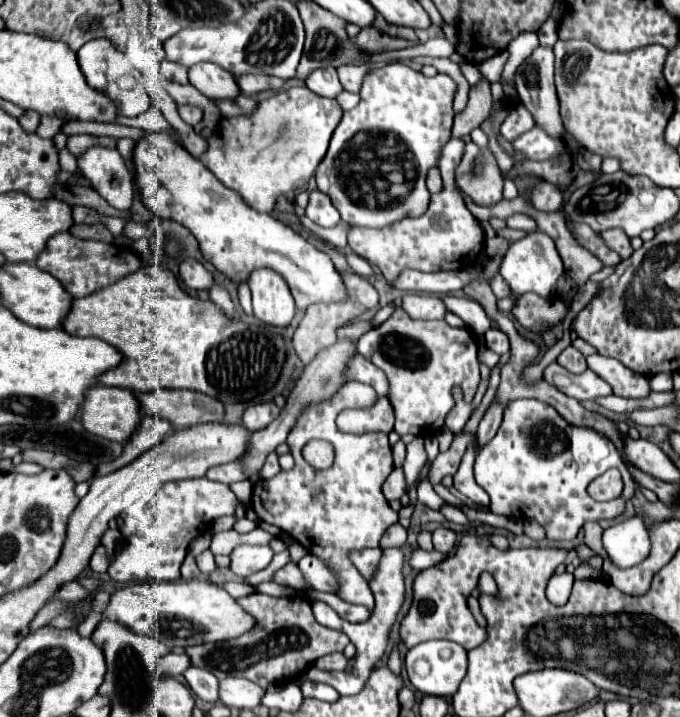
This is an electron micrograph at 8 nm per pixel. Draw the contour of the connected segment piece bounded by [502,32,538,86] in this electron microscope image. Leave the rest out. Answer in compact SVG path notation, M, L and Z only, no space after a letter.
M524 32L510 42L510 46L508 46L510 60L506 64L506 70L502 72L502 80L506 84L514 86L514 74L516 74L518 66L534 52L534 48L538 48L538 34L536 32Z

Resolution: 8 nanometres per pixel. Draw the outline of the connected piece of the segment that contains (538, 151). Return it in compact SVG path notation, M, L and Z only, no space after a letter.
M532 128L530 132L522 134L512 146L514 146L514 150L524 152L530 160L548 160L552 156L558 156L564 150L562 140L550 138L540 128Z

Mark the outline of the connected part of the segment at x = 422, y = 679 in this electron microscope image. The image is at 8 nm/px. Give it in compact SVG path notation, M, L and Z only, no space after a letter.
M430 640L430 642L422 642L414 648L408 650L406 654L406 672L408 678L412 682L412 686L416 690L420 690L422 694L434 694L434 696L446 696L452 698L462 682L462 678L466 676L468 670L468 652L454 644L454 642L446 642L446 640Z

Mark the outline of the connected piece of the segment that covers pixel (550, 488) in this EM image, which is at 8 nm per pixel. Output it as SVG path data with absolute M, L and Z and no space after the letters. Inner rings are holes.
M514 400L506 406L502 426L498 428L496 436L476 456L474 476L476 476L476 482L488 492L490 510L494 514L510 516L512 510L518 510L522 518L538 522L546 530L548 540L558 540L558 542L574 540L586 522L620 518L626 510L626 502L636 494L636 488L638 488L634 478L630 478L626 464L618 454L616 446L604 434L582 426L570 426L550 404L544 404L540 400ZM608 468L618 468L622 472L624 492L616 500L596 502L588 496L586 486L596 476L604 474Z

